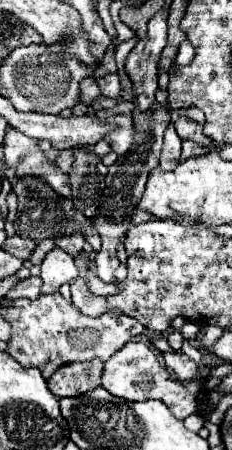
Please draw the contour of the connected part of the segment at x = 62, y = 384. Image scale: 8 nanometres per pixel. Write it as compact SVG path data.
M92 359L84 363L68 363L58 367L58 371L48 379L48 389L56 397L74 397L92 391L100 385L104 361Z

